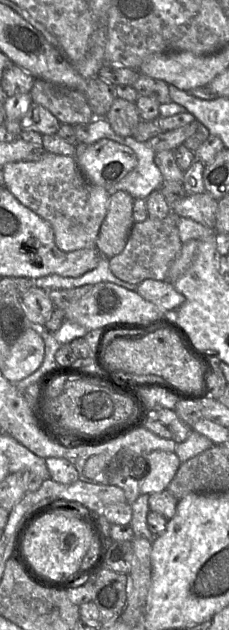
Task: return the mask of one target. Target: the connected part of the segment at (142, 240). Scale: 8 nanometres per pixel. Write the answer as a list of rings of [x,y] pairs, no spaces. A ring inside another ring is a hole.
[[[170,211],[163,219],[148,217],[143,222],[135,222],[123,251],[109,259],[111,272],[120,280],[134,285],[147,279],[166,280],[169,269],[182,247],[178,232],[179,219],[177,214]]]

